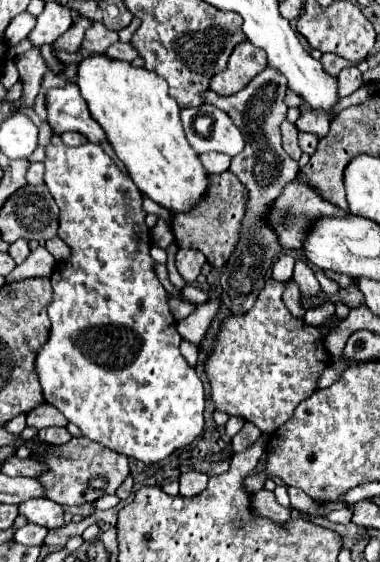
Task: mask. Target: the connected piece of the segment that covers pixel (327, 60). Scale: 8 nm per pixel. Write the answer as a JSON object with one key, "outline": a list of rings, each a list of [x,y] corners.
{"outline":[[[322,54],[322,66],[324,66],[324,72],[332,74],[332,76],[338,76],[342,68],[348,68],[348,66],[354,66],[356,62],[348,62],[336,54]]]}

